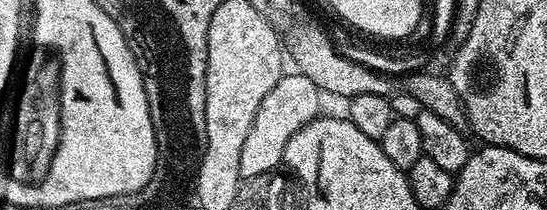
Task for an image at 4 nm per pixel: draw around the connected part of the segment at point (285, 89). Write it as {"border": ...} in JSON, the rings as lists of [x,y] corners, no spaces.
{"border":[[[286,73],[280,81],[276,81],[268,97],[260,101],[260,109],[256,109],[256,121],[252,121],[252,129],[248,129],[244,150],[240,153],[240,173],[243,180],[257,175],[269,176],[270,170],[282,163],[282,154],[288,141],[292,141],[292,133],[296,133],[296,129],[304,129],[308,121],[319,118],[321,98],[323,96],[318,86],[303,75]]]}

